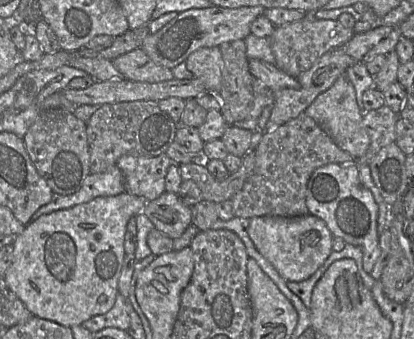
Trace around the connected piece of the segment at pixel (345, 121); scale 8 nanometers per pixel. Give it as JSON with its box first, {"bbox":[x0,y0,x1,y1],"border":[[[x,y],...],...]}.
{"bbox":[305,72,370,158],"border":[[[346,72],[329,89],[315,98],[305,113],[326,132],[341,150],[354,158],[360,158],[366,153],[370,145],[370,137],[363,124],[364,111],[357,102],[356,91]]]}

